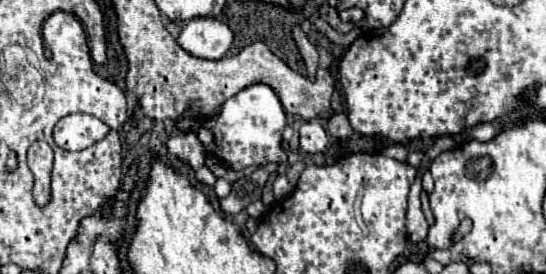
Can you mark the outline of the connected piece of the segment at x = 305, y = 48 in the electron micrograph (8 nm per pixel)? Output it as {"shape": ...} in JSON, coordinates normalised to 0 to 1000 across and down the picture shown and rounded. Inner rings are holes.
{"shape":[[[540,99],[540,106],[537,106],[537,142],[540,142],[540,157],[544,157],[548,193],[555,201],[555,223],[559,223],[559,237],[562,237],[566,281],[573,288],[573,281],[577,281],[577,259],[581,259],[581,237],[584,237],[581,179],[566,157],[566,142],[562,142],[562,128],[551,113],[551,99]]]}

